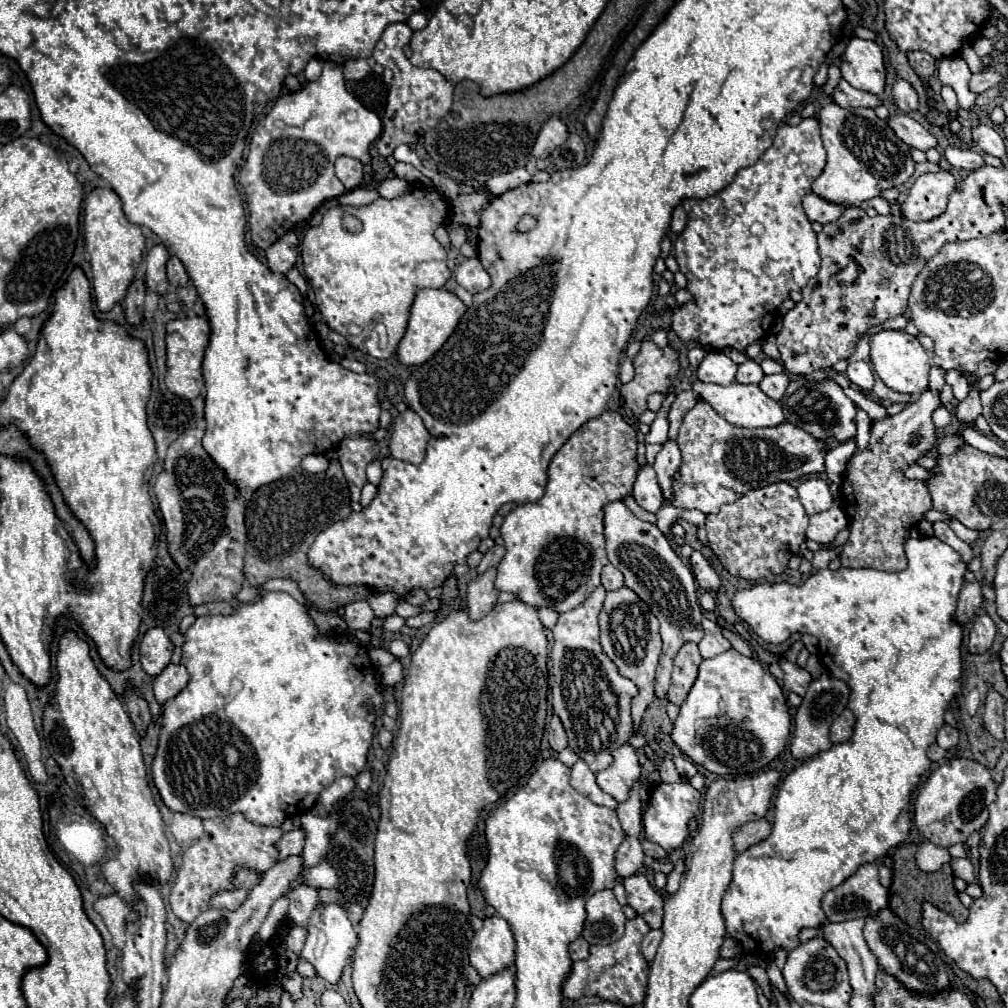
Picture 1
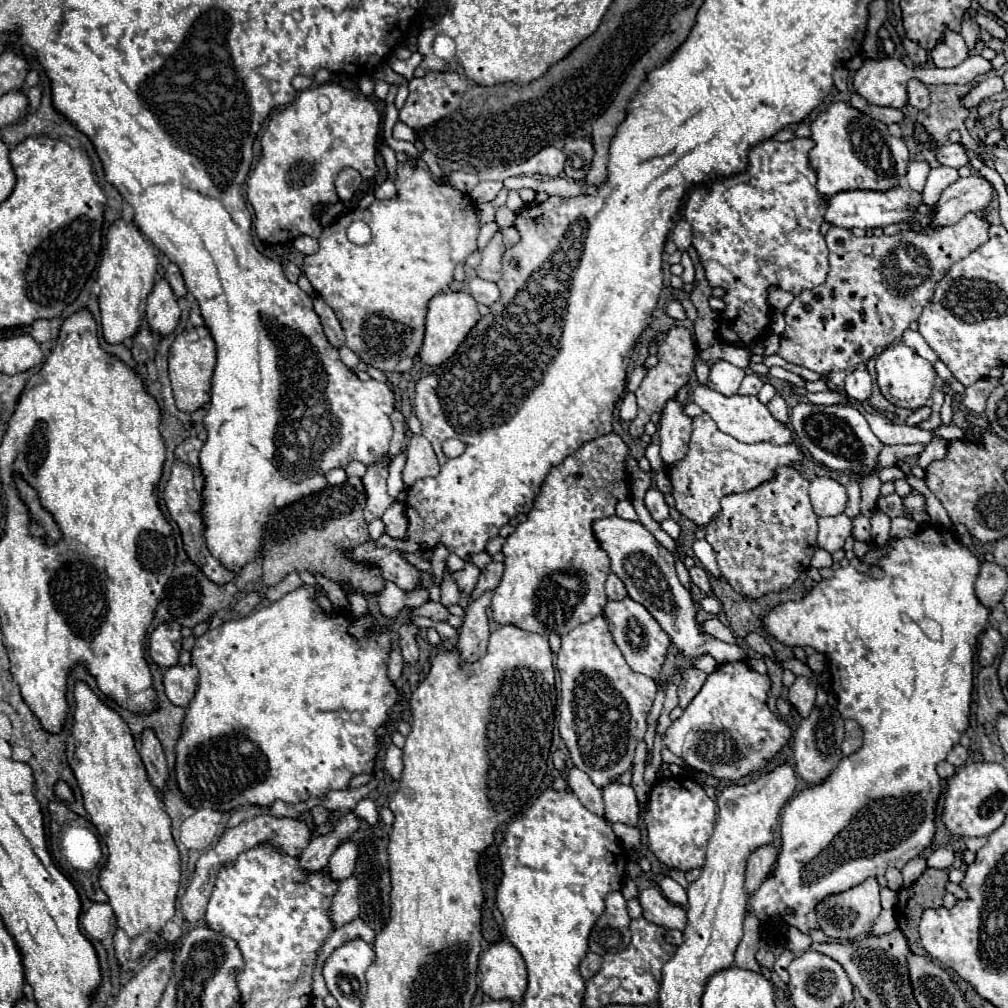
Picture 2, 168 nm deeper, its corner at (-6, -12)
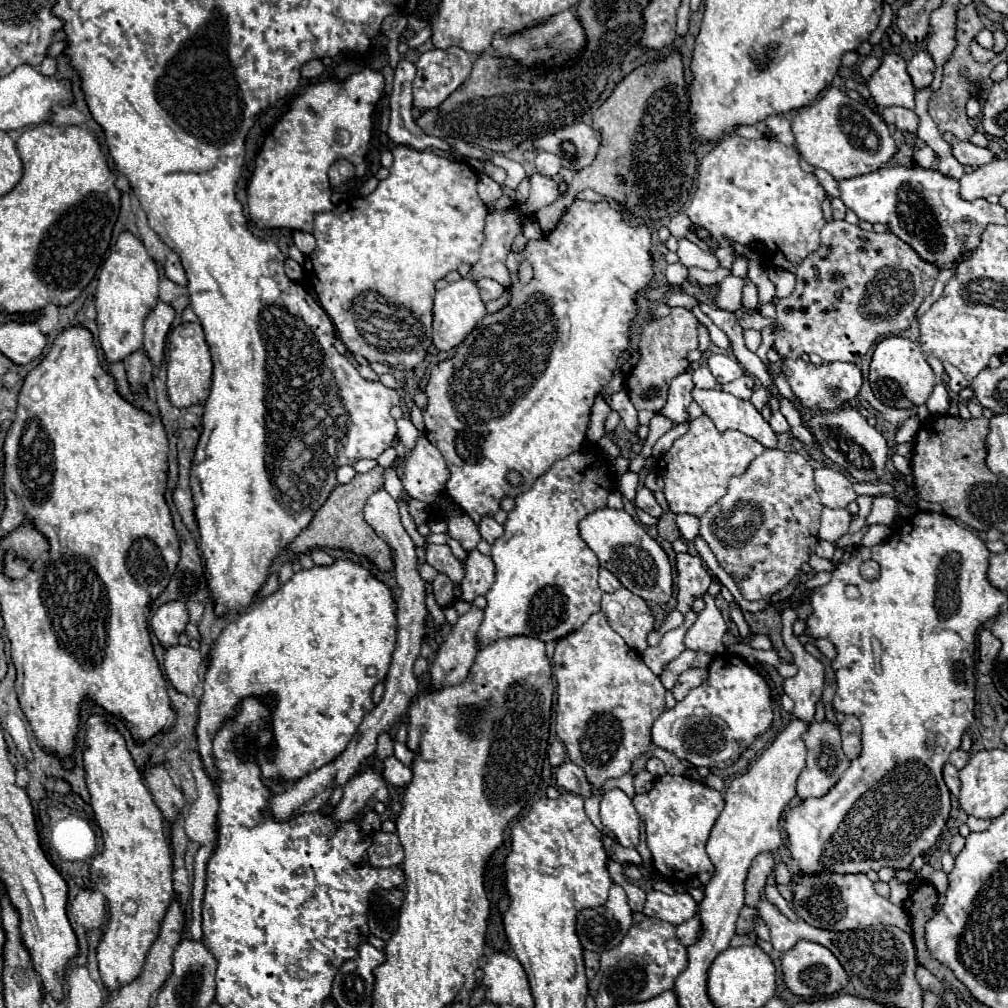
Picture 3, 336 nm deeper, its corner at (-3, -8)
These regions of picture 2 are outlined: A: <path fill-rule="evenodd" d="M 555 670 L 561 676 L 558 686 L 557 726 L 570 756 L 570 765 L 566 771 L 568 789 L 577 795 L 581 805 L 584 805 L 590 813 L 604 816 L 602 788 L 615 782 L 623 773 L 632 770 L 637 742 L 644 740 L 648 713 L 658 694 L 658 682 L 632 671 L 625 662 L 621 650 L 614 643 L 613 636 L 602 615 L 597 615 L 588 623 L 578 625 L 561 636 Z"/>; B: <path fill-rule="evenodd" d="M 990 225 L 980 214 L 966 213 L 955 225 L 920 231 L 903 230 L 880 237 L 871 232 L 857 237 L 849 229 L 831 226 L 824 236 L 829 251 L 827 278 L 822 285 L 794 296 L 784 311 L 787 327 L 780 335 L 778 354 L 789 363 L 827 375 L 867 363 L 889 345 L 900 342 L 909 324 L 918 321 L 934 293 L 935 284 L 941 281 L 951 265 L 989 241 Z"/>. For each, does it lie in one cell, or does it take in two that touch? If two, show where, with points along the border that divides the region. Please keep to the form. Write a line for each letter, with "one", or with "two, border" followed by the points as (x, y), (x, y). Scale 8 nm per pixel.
A: two, border (570, 765), (574, 765), (582, 770), (596, 786), (601, 788)
B: one

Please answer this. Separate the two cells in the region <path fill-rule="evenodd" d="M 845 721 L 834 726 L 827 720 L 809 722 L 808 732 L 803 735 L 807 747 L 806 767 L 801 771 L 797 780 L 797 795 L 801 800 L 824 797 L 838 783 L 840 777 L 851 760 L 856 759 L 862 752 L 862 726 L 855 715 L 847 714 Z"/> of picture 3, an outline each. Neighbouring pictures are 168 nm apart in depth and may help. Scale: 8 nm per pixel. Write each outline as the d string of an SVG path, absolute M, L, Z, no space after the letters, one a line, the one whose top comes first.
M847 714L845 719L845 721L839 723L842 750L844 750L848 759L854 760L862 752L862 726L855 715Z
M827 720L809 722L808 732L803 735L807 747L806 767L801 771L797 780L797 795L801 800L807 798L824 797L830 789L838 783L840 777L848 767L851 760L842 750L839 726L834 726Z

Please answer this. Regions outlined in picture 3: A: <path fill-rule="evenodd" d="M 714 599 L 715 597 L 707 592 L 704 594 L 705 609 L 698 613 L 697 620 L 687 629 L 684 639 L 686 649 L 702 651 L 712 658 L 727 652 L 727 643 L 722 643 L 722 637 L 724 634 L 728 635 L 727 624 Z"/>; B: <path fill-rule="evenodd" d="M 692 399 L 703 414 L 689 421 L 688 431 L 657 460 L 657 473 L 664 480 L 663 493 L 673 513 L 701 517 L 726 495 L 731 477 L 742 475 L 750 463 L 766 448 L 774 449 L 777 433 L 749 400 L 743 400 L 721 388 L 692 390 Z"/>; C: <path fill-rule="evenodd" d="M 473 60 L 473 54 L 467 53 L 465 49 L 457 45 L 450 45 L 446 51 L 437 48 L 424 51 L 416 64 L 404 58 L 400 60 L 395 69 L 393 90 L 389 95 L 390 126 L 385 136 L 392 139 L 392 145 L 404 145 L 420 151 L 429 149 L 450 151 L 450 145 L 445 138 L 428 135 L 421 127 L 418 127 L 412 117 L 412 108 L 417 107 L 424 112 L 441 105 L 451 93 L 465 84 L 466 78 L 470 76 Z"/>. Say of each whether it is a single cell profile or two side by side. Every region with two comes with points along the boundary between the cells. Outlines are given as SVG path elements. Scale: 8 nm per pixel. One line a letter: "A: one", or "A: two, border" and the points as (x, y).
A: one
B: two, border (703, 414), (719, 430), (739, 430), (767, 447)
C: two, border (415, 64), (415, 74), (412, 81), (413, 106)

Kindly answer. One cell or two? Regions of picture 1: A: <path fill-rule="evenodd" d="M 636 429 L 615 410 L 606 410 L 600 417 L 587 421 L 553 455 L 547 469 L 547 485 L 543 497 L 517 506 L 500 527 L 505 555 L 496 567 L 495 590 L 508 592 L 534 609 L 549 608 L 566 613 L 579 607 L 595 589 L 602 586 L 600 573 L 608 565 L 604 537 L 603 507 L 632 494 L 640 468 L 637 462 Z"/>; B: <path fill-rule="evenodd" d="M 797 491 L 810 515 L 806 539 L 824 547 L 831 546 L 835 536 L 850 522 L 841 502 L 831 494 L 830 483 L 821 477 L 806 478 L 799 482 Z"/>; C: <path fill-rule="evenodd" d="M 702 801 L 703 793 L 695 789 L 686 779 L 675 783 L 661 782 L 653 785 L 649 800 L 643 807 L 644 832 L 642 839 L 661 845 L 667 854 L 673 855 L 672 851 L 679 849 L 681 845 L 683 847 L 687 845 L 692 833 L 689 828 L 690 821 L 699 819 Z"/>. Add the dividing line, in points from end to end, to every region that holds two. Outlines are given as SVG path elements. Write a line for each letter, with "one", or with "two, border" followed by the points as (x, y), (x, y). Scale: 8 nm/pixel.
A: one
B: two, border (836, 500), (829, 508), (820, 512), (814, 512), (810, 516)
C: one

